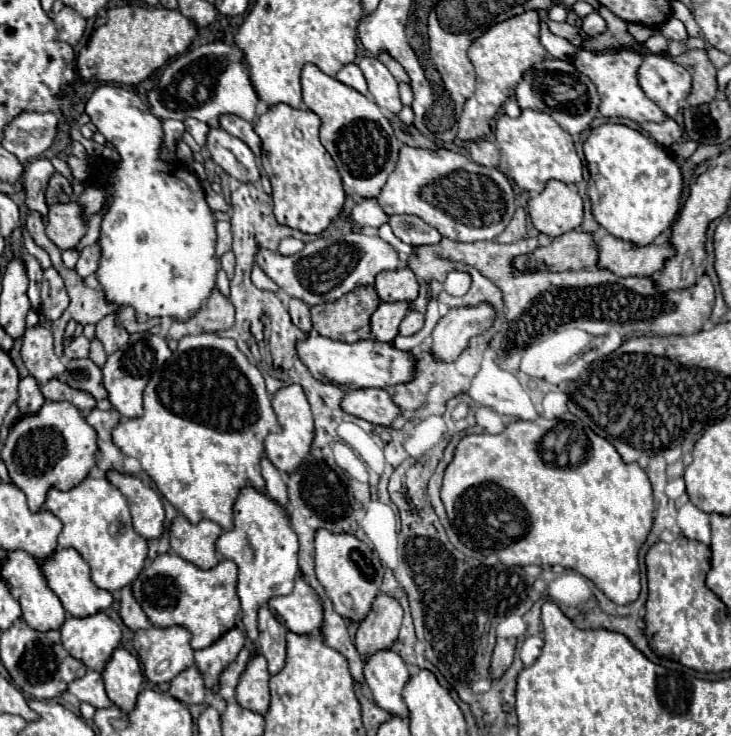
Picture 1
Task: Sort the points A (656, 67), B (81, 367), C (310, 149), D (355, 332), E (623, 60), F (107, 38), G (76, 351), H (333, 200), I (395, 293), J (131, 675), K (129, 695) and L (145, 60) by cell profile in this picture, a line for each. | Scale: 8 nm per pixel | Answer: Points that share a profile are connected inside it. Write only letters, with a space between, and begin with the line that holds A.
A
B
C H
D
E
F L
G
I
J K

